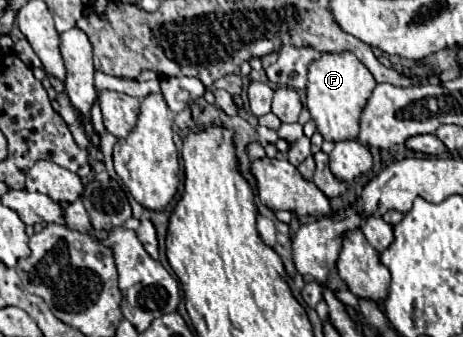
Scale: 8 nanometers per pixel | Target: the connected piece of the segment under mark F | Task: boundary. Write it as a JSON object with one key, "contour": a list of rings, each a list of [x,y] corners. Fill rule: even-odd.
{"contour":[[[321,53],[319,59],[315,59],[309,65],[309,83],[307,83],[307,109],[317,123],[319,133],[327,141],[345,141],[345,139],[357,139],[359,133],[359,113],[367,99],[371,97],[371,91],[375,89],[375,79],[371,77],[371,71],[351,53]]]}

